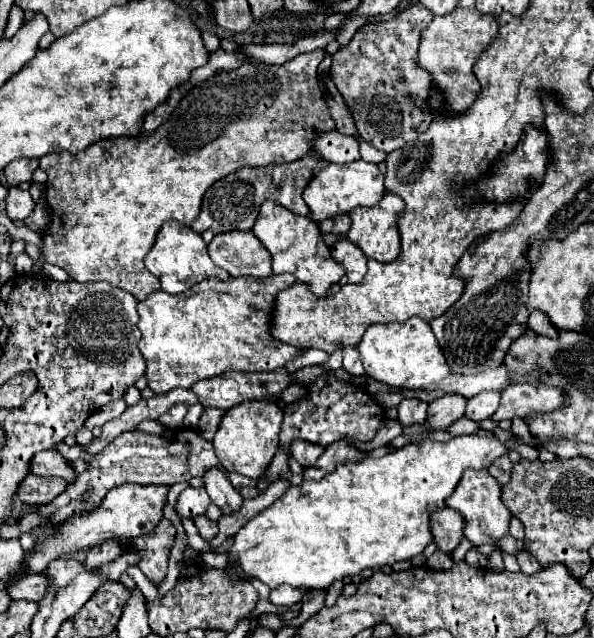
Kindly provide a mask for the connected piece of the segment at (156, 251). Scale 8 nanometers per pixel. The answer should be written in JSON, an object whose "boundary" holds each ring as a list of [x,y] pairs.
{"boundary":[[[166,221],[160,227],[158,239],[154,241],[154,247],[150,249],[150,253],[144,257],[144,263],[146,263],[146,269],[160,279],[162,289],[170,295],[178,295],[206,277],[218,277],[222,281],[230,277],[224,269],[214,265],[202,237],[178,221]]]}

